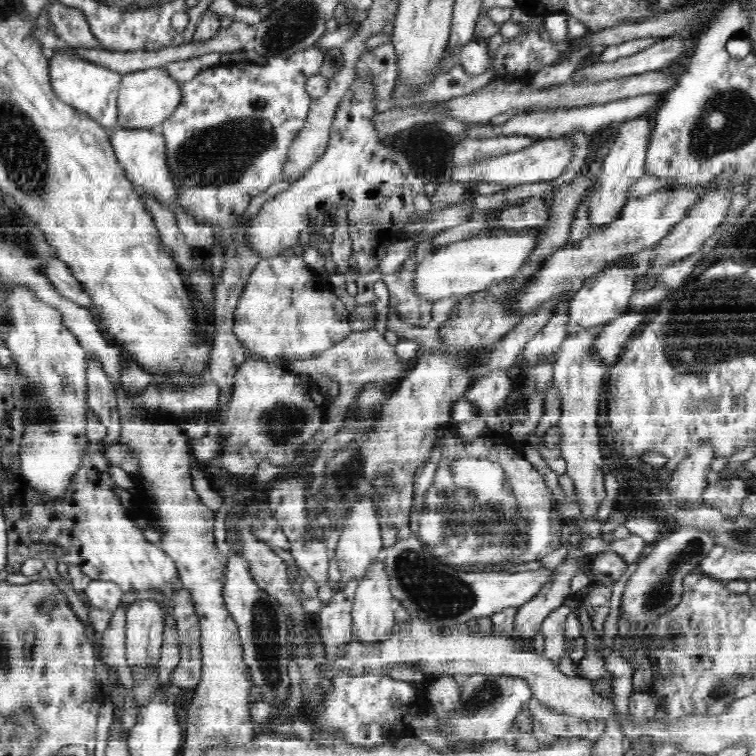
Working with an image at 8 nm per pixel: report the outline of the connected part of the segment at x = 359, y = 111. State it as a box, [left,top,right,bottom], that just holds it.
[244,76,432,271]

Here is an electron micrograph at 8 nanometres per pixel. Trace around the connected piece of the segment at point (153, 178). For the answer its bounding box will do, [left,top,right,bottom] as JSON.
[109,129,179,211]

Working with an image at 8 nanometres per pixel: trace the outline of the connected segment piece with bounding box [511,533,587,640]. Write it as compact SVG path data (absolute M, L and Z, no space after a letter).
M580 533L572 538L572 541L567 545L567 557L562 563L554 568L553 571L551 571L551 574L553 575L551 576L549 583L546 583L540 588L539 593L534 595L526 604L518 608L518 612L516 612L516 616L514 616L514 624L512 624L512 638L522 638L522 640L524 640L531 636L535 636L540 632L543 620L553 611L556 611L556 608L562 606L564 602L566 602L566 598L573 594L570 589L570 580L574 578L574 575L578 570L581 570L580 565L578 564L580 564L580 562L583 563L584 558L587 556L580 545L577 544L581 539L586 540L587 538L583 538Z

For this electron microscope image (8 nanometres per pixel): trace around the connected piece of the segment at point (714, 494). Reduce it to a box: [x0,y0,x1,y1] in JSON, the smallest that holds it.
[703,477,746,520]

